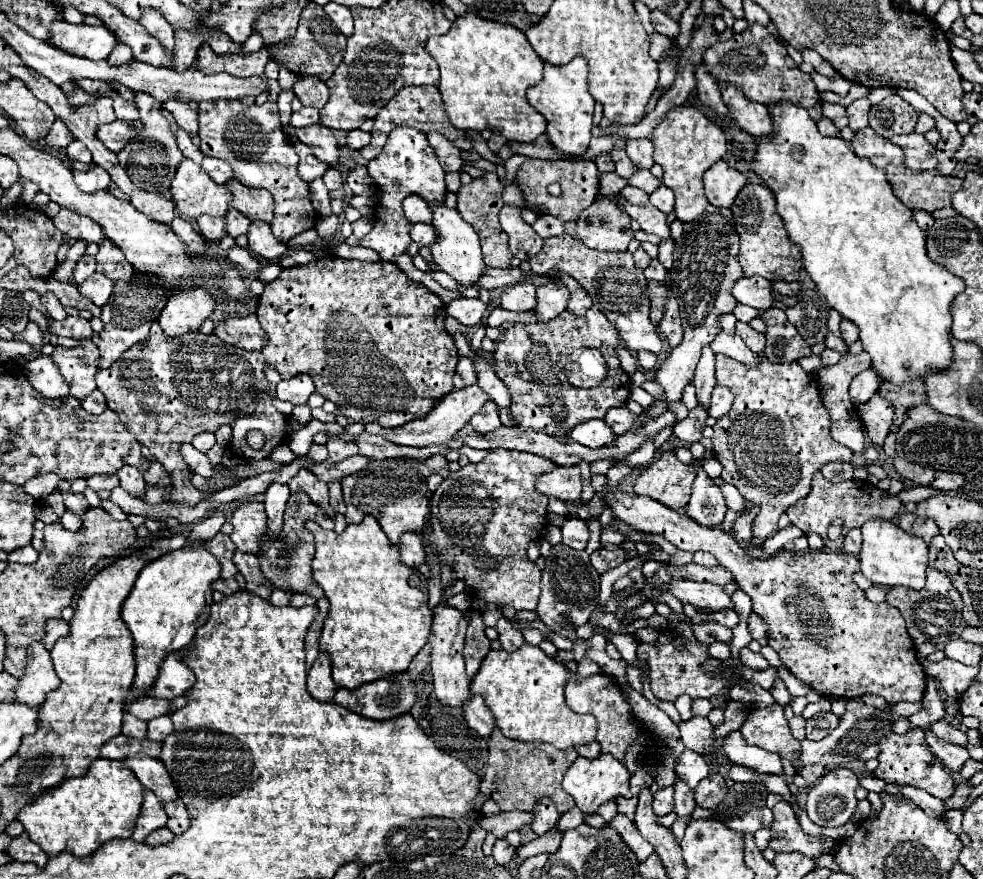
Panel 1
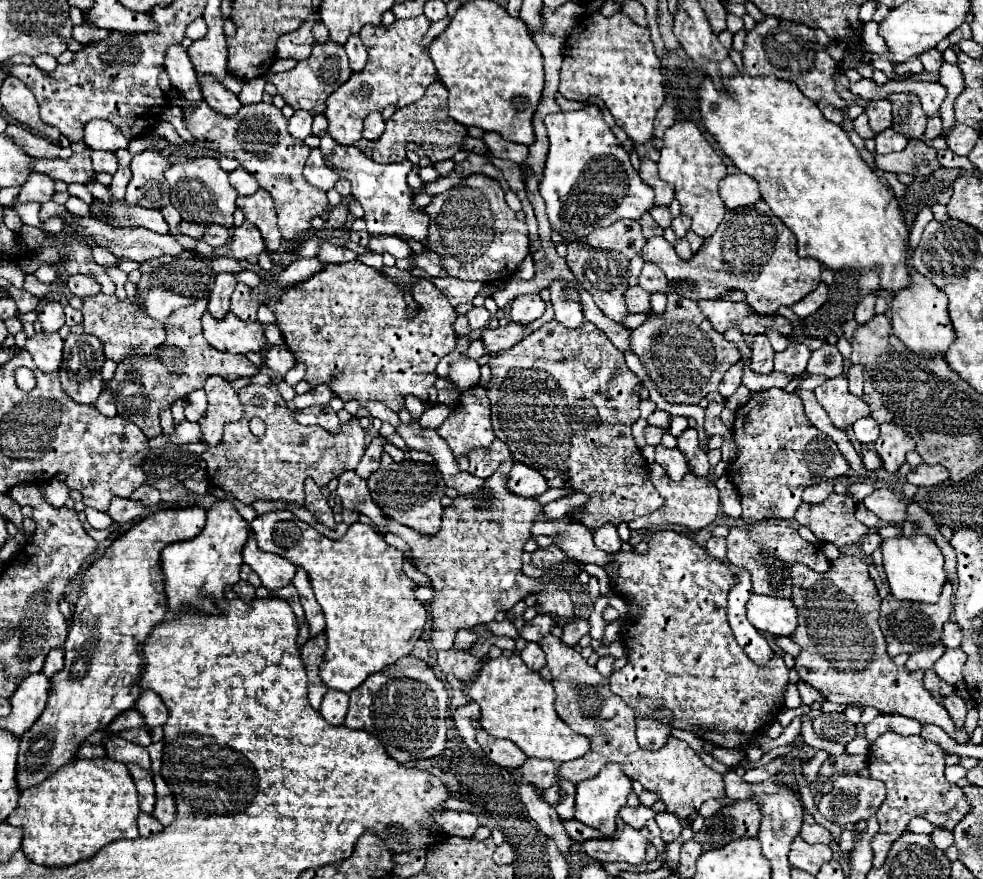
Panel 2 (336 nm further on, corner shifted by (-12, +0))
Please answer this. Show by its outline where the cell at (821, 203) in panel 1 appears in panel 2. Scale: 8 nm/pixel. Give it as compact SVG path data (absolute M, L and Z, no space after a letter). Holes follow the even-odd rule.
M736 74L724 80L724 88L728 94L718 92L710 78L702 82L698 92L702 122L736 168L756 178L762 200L794 232L798 254L816 258L822 266L838 272L878 268L880 288L892 296L908 288L912 284L908 266L910 228L904 222L892 188L876 178L876 172L862 160L842 126L828 122L818 104L808 100L796 84L778 80L776 76L752 78L748 74Z

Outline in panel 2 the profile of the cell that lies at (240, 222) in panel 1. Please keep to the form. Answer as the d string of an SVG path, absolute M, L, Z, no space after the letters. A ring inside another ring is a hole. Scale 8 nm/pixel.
M220 224L208 226L208 230L206 230L206 234L204 234L204 240L206 240L212 248L224 246L230 238L232 238L232 230L226 228L226 226L220 226Z

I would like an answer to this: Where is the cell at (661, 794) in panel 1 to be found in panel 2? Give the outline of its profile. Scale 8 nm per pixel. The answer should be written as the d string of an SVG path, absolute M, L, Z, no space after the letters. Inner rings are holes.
M662 812L662 814L656 814L654 820L656 820L656 824L658 824L660 830L662 830L662 840L664 840L664 842L672 842L672 840L676 840L676 838L680 836L682 824L680 824L680 820L678 820L674 814Z

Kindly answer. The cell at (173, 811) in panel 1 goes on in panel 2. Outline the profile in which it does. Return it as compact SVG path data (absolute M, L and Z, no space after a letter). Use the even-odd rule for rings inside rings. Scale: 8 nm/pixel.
M154 776L154 784L156 784L154 818L158 818L162 826L170 826L176 820L176 800L174 800L174 796L172 796L172 792L162 776Z

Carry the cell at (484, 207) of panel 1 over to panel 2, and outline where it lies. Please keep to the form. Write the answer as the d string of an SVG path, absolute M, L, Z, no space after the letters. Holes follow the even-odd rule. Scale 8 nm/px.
M484 174L466 176L456 188L434 196L434 200L426 206L432 216L430 234L428 234L428 250L442 256L442 266L460 280L478 280L478 282L496 282L510 278L518 264L530 254L528 252L528 228L524 222L518 222L514 212L508 208L504 200L504 190L500 184Z

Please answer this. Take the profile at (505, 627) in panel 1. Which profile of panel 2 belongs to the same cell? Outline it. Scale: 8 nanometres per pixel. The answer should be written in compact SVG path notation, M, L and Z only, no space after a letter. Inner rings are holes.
M528 642L526 648L520 652L520 656L526 662L526 666L532 668L532 670L540 670L546 664L544 652L542 652L542 648L540 648L538 642Z

